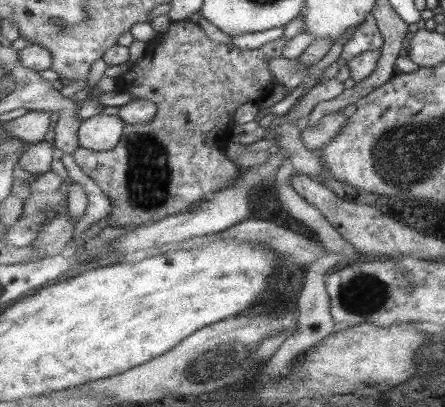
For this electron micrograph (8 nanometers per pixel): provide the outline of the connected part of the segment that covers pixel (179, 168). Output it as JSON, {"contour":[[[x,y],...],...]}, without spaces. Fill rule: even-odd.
{"contour":[[[190,20],[172,22],[152,57],[144,60],[150,65],[133,64],[130,72],[122,78],[127,83],[127,93],[135,99],[151,100],[158,105],[158,114],[149,123],[126,124],[116,149],[94,151],[80,146],[73,154],[74,162],[100,189],[113,200],[113,213],[104,219],[103,225],[134,228],[162,220],[171,213],[185,210],[195,201],[214,196],[218,191],[231,187],[243,172],[243,168],[227,159],[225,150],[231,140],[229,125],[239,105],[247,101],[260,104],[277,84],[270,68],[270,61],[282,57],[289,39],[283,36],[278,41],[267,43],[261,49],[244,51],[234,44],[215,43],[207,37],[203,27]]]}

